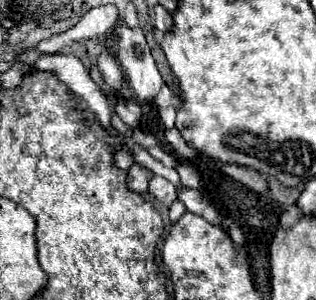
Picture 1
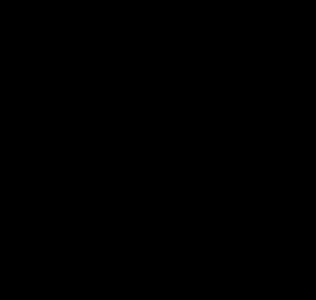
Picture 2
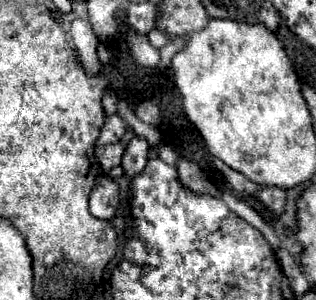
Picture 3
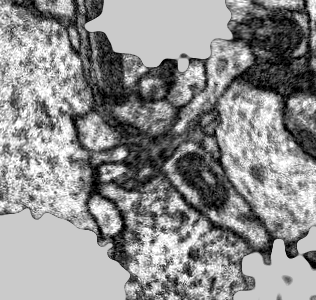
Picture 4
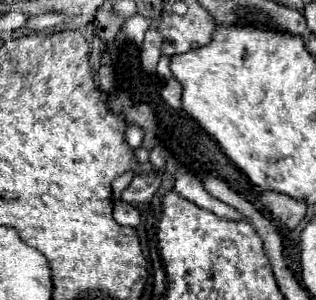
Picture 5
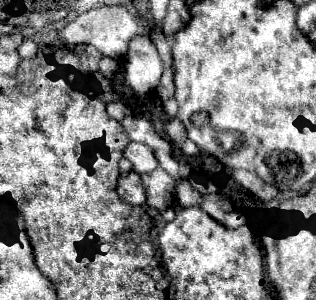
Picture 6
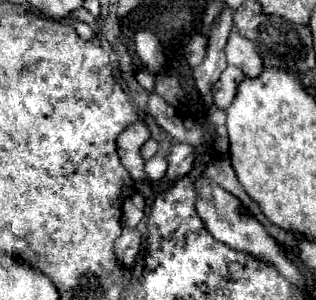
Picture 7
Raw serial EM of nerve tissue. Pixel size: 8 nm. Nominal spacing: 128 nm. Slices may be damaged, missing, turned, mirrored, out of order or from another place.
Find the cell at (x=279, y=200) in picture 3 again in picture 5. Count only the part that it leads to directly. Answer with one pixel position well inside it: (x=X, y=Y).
(x=292, y=212)

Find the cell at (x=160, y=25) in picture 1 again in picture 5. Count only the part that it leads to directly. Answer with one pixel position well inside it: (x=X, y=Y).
(x=184, y=27)

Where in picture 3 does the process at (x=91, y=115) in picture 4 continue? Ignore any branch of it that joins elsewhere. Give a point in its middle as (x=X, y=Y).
(x=110, y=156)

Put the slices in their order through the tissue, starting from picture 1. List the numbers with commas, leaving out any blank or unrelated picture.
1, 6, 5, 3, 7, 4

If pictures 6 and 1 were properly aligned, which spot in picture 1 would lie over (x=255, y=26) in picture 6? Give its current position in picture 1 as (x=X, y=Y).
(x=257, y=23)

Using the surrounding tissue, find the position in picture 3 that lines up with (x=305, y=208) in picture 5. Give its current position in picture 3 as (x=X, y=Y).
(x=276, y=182)

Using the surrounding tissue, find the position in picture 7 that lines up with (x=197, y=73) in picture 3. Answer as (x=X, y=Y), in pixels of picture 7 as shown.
(x=237, y=107)

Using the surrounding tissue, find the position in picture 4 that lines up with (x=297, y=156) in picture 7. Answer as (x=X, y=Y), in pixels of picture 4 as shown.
(x=273, y=145)

